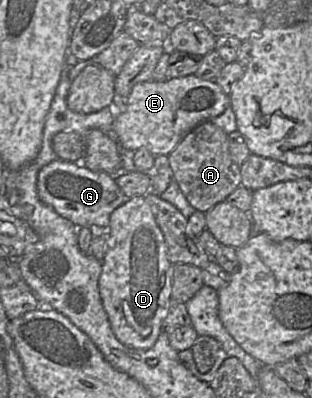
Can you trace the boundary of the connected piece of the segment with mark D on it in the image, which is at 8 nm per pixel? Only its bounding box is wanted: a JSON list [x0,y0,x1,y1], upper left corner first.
[99,196,172,350]

